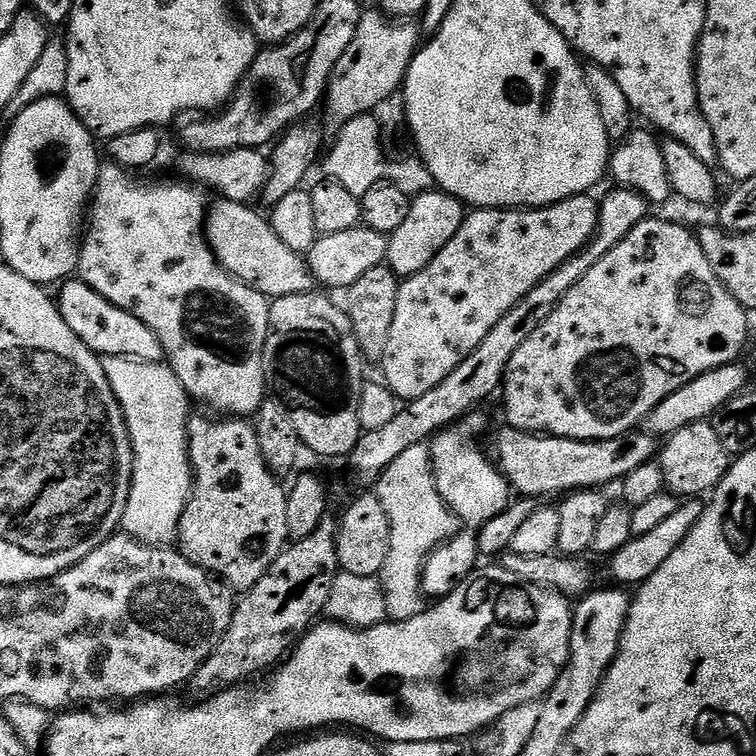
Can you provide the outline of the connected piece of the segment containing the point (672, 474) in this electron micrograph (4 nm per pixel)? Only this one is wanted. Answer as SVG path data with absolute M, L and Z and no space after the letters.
M711 423L687 424L682 430L667 437L658 452L658 463L664 475L664 487L680 498L700 498L720 485L720 479L728 473L730 457L722 446Z

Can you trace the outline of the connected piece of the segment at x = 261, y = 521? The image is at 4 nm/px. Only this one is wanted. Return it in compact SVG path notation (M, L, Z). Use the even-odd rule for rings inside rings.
M193 415L188 421L194 483L180 519L178 548L205 572L249 590L289 543L288 492L262 458L256 429L247 419L208 416Z

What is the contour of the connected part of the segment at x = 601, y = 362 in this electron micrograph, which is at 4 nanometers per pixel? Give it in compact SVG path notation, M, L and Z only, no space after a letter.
M644 220L634 226L626 239L618 242L618 246L614 246L614 250L610 250L610 254L606 254L606 258L602 258L598 266L591 268L582 282L578 282L578 286L574 286L574 290L570 290L570 294L562 298L554 314L550 314L550 318L546 318L546 322L542 322L542 326L538 326L538 330L534 330L534 334L530 334L530 338L522 342L522 346L518 346L514 358L510 358L510 366L502 385L507 423L519 432L561 436L571 440L609 440L627 436L643 425L644 419L650 414L650 410L654 410L654 406L658 406L658 402L670 398L670 394L686 386L686 382L715 368L737 363L741 359L740 351L748 344L748 316L749 309L741 306L738 298L734 298L734 294L730 294L728 287L714 274L695 231L691 232L672 220Z

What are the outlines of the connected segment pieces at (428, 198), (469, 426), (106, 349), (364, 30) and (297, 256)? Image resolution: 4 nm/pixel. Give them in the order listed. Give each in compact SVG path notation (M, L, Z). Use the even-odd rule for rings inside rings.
M433 190L424 192L413 199L410 206L410 214L398 230L394 230L388 236L388 258L387 267L396 273L397 277L407 278L426 270L430 262L458 234L462 222L466 219L466 205L457 196L450 195L449 192Z
M469 413L460 423L443 429L430 444L439 496L461 523L475 526L482 526L504 512L512 501L512 487L504 473L477 447L478 438L486 428L486 420L480 414Z
M79 278L69 279L60 290L58 307L66 326L70 326L70 330L74 330L74 334L78 334L78 338L82 338L82 342L86 342L88 349L97 356L128 356L131 360L151 364L159 364L165 359L164 347L162 342L158 342L158 334L154 334L154 330L150 330L142 318L134 318L134 314L114 306L114 302L102 298L102 294L86 286Z
M361 11L354 42L346 46L346 54L336 63L328 82L326 105L328 120L335 126L349 124L356 116L371 113L372 108L384 104L392 95L401 91L404 76L412 65L422 44L421 25L416 22L401 22L383 11Z
M223 198L209 207L206 217L208 244L216 261L236 280L256 288L269 298L310 292L317 287L316 279L301 253L290 250L278 234L274 234L272 221L267 215L255 212L252 204L243 204Z

